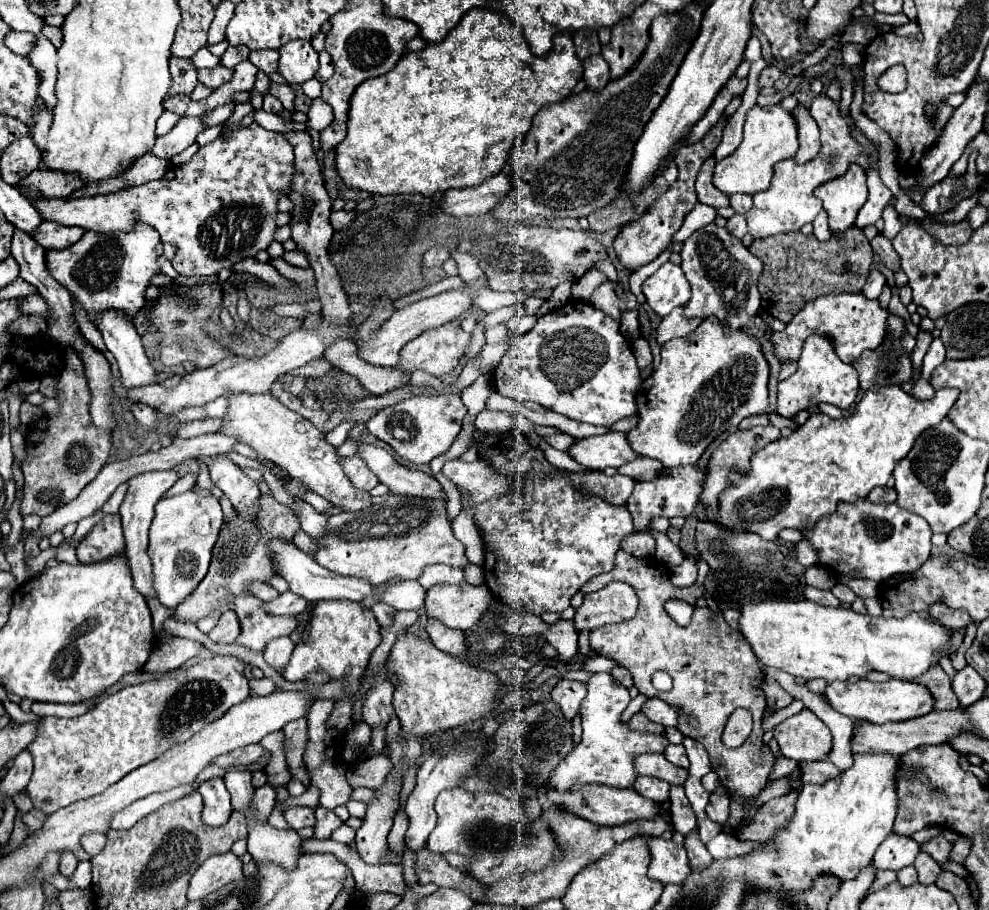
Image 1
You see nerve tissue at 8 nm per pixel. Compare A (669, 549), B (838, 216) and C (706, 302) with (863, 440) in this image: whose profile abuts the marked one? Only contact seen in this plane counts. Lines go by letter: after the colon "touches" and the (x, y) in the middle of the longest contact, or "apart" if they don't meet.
A: apart
B: apart
C: apart

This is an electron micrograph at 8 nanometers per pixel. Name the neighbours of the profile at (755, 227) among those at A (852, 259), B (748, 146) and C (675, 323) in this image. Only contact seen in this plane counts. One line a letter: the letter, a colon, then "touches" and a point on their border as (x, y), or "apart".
A: touches (777, 234)
B: touches (772, 175)
C: apart

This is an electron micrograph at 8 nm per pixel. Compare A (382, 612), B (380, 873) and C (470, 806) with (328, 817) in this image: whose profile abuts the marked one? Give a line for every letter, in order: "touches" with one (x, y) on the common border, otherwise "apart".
A: apart
B: touches (320, 840)
C: apart

